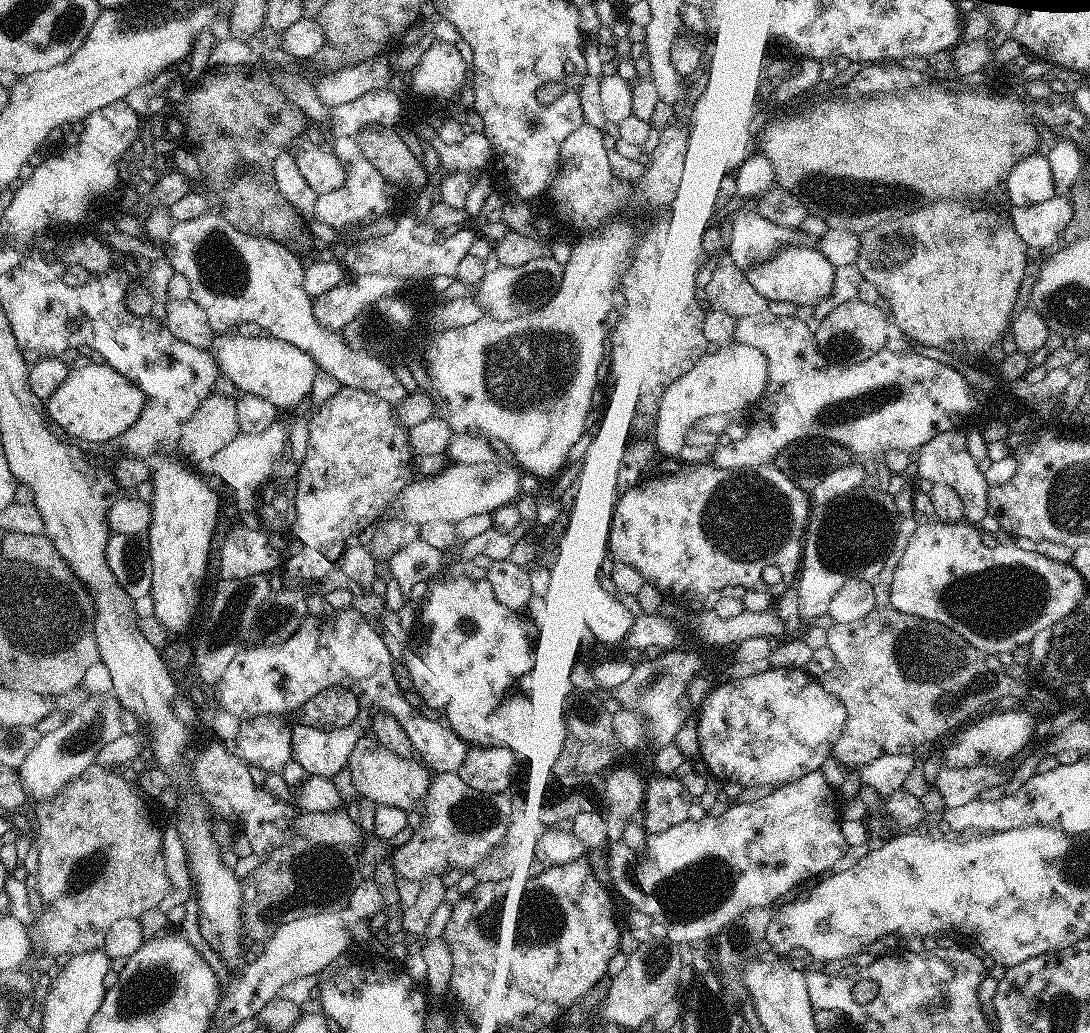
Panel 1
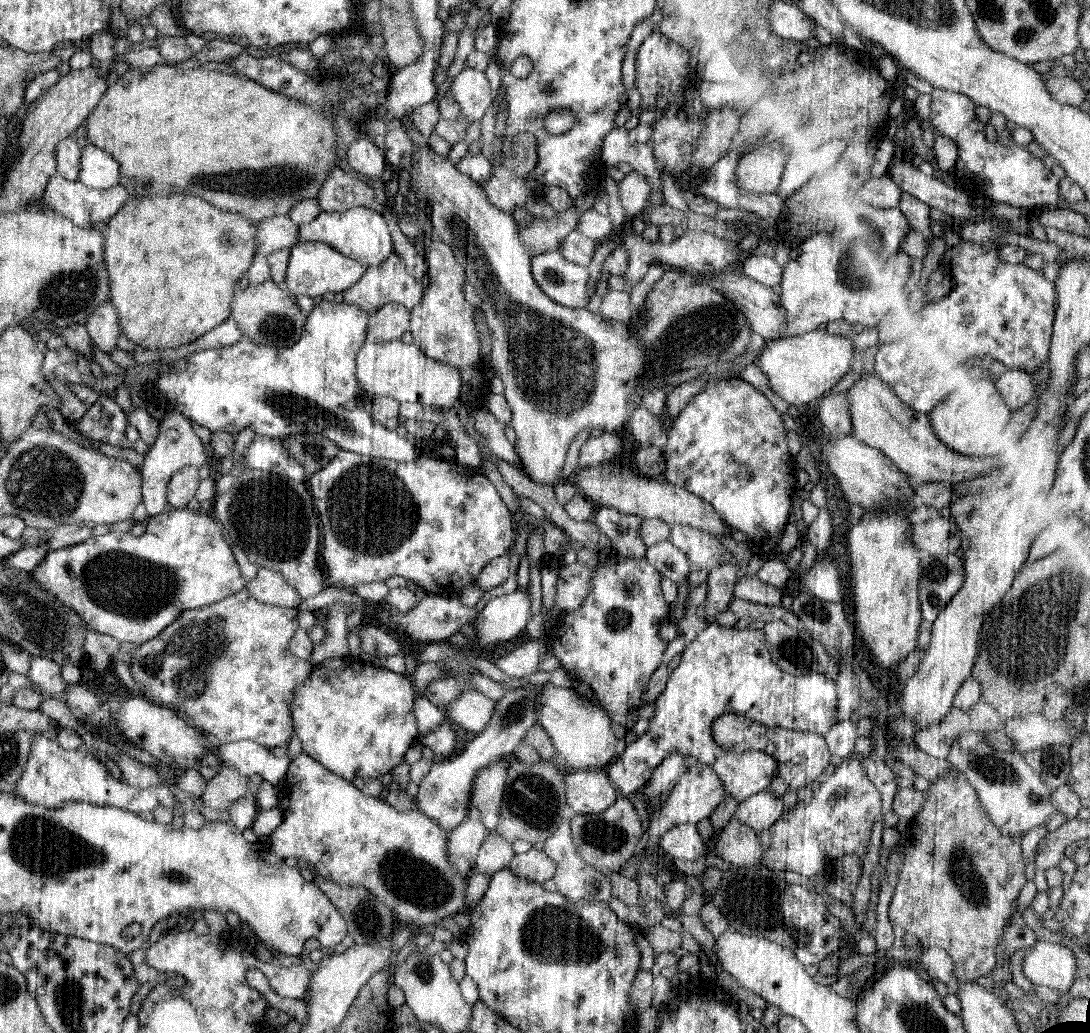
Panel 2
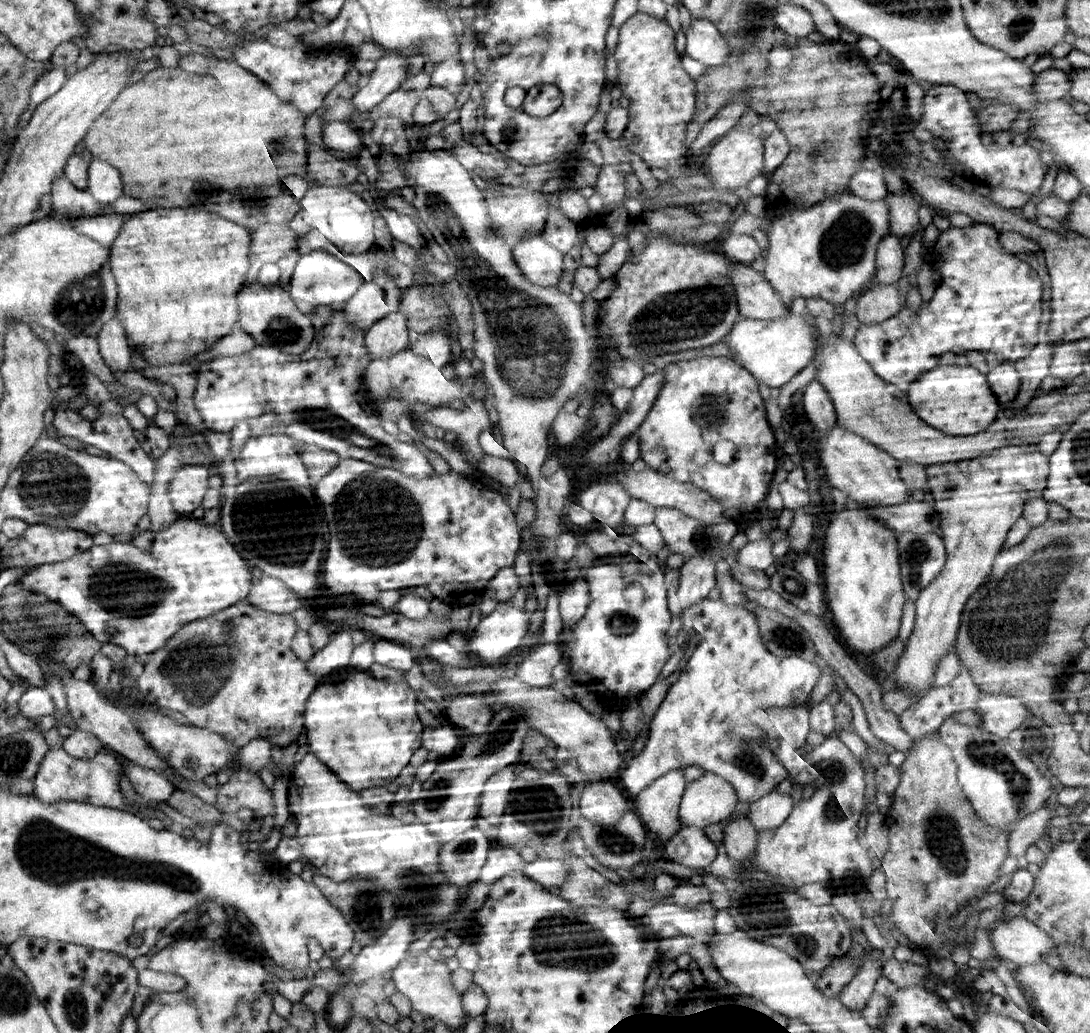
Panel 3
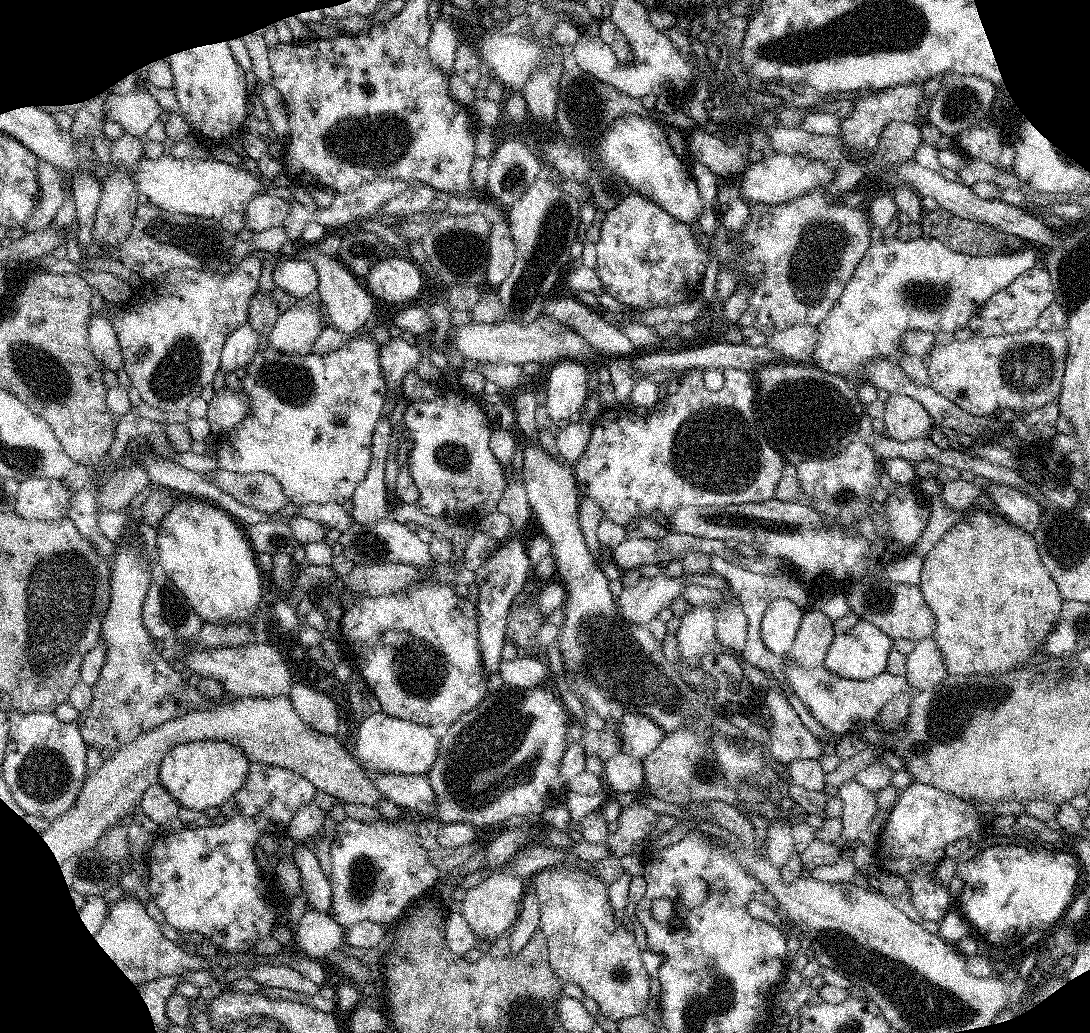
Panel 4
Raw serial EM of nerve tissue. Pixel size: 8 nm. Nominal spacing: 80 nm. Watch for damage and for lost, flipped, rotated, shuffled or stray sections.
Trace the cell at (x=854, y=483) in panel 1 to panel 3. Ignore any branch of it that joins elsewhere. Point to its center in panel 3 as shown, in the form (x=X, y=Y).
(x=273, y=455)

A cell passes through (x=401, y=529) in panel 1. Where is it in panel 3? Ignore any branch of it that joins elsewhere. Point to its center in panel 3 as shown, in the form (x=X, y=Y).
(x=690, y=539)

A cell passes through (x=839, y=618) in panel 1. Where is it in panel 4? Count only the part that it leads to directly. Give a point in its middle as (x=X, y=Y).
(x=795, y=343)

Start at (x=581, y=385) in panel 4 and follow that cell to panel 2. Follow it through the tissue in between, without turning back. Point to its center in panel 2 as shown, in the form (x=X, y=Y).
(x=503, y=620)

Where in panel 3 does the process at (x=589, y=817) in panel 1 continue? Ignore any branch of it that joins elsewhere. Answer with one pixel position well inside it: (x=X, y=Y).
(x=501, y=860)

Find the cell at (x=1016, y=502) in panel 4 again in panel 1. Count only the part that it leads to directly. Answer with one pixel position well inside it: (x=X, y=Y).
(x=1030, y=334)

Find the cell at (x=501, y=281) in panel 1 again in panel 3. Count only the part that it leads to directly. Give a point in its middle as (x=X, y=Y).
(x=539, y=261)

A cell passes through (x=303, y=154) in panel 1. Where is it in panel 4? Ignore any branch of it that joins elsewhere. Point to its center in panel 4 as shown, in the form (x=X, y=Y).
(x=489, y=906)

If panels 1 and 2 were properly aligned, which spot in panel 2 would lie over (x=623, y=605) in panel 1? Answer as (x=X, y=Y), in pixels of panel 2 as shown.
(x=499, y=593)

